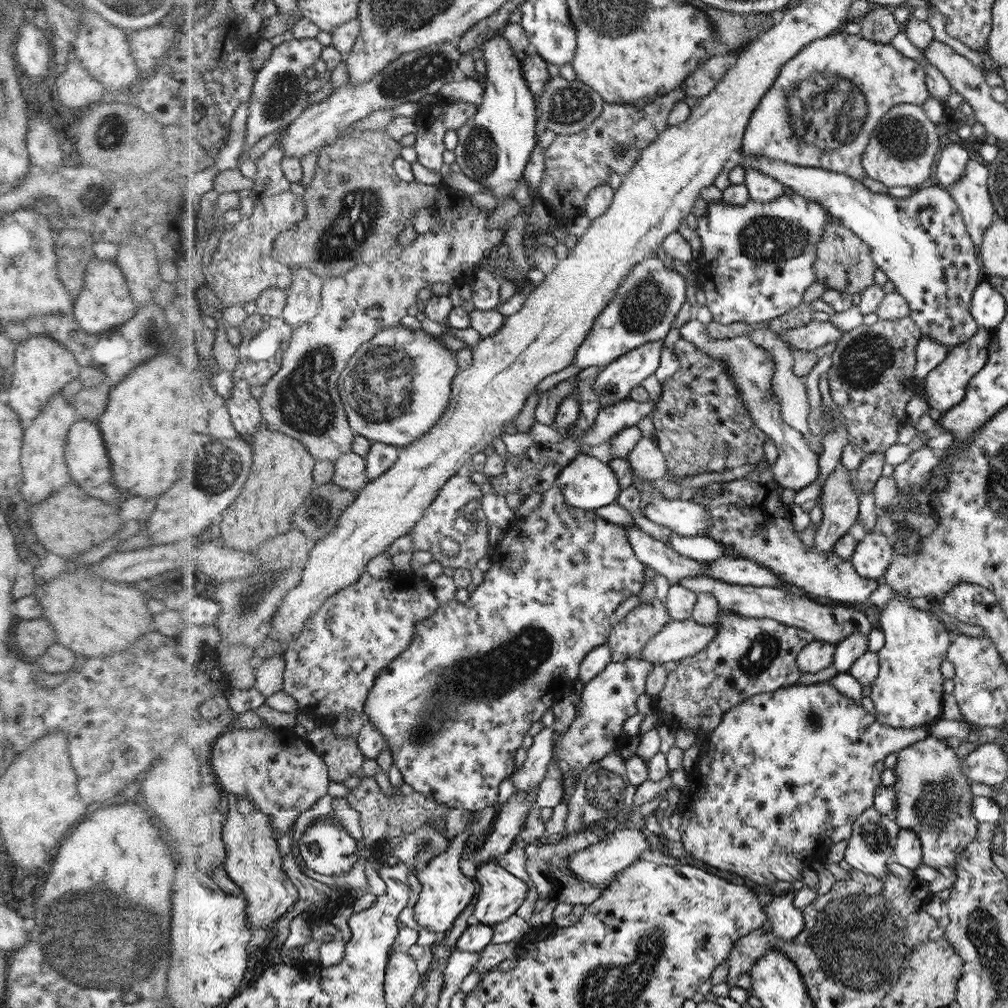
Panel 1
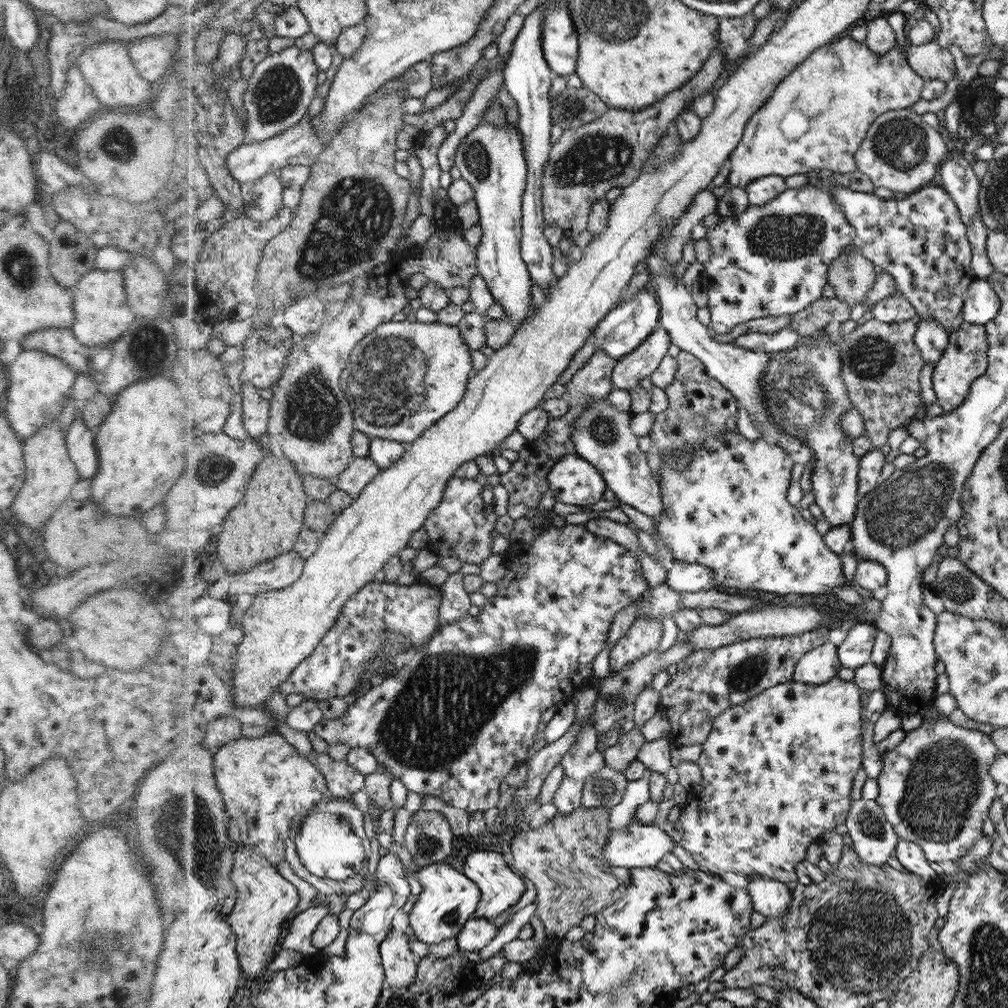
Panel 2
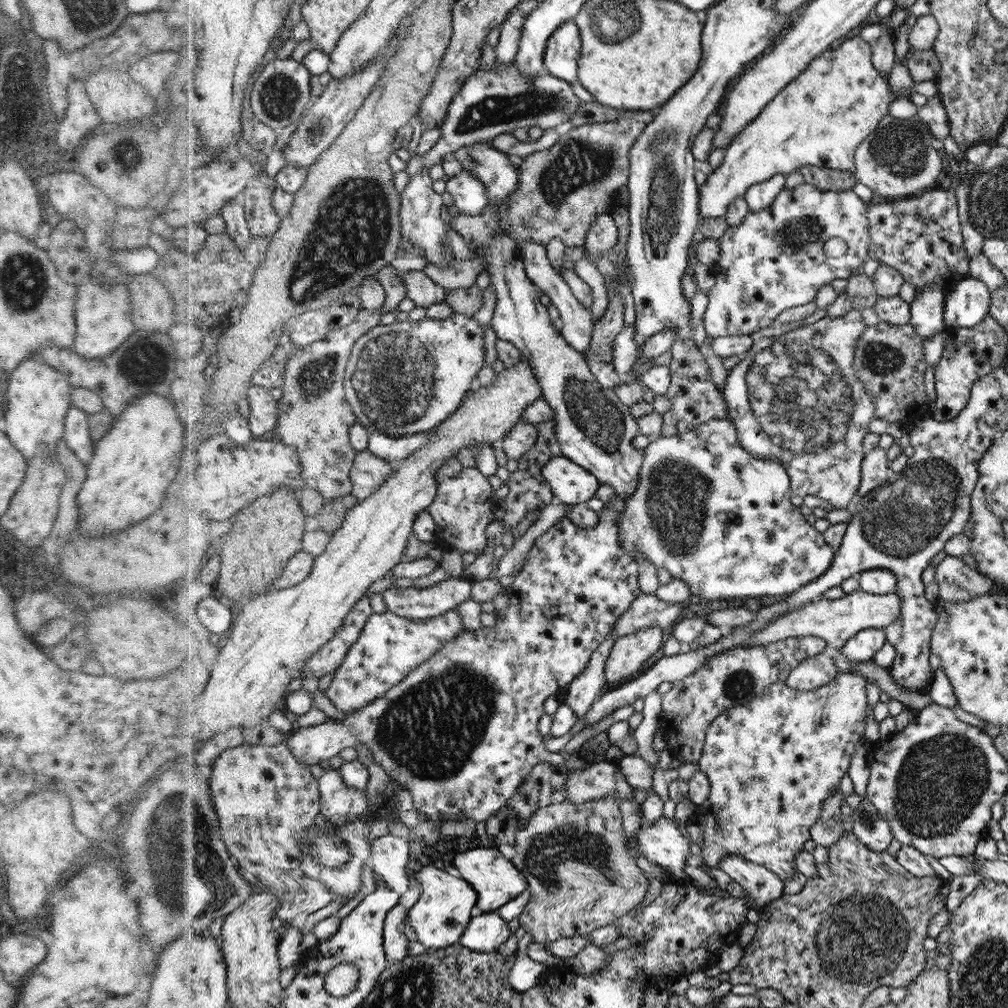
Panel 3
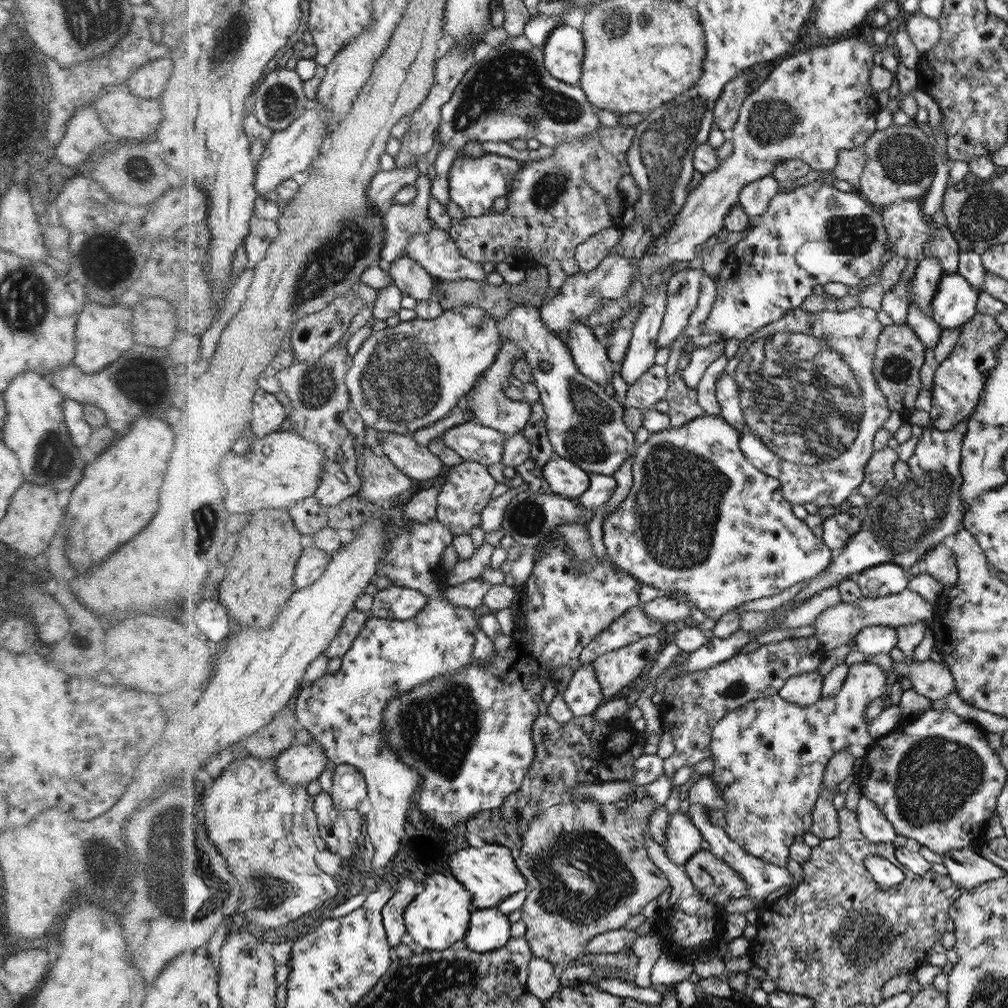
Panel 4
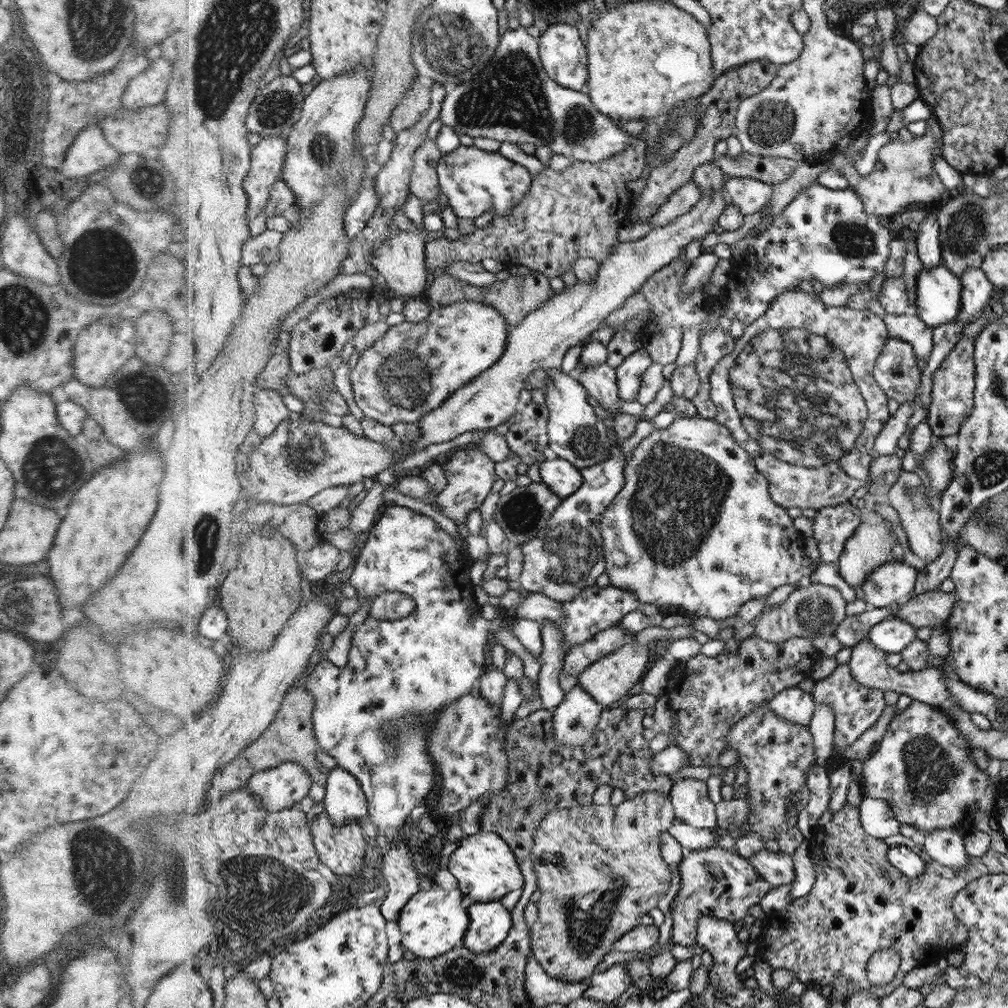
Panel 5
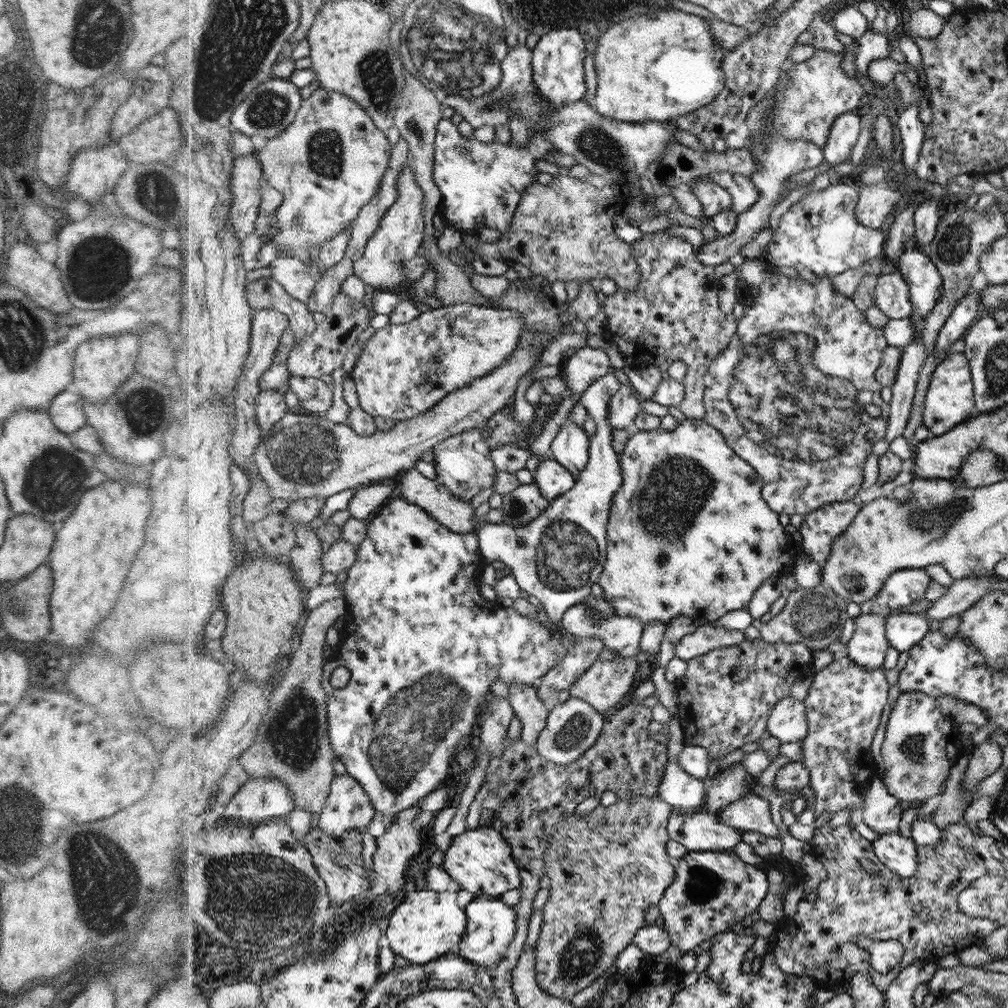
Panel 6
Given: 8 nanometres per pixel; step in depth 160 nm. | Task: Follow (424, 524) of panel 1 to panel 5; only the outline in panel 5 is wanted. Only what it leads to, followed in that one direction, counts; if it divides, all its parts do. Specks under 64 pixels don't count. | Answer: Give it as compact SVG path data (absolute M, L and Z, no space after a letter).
M474 446L454 448L442 467L447 484L437 496L438 510L458 523L466 523L471 510L478 509L494 484L494 461Z

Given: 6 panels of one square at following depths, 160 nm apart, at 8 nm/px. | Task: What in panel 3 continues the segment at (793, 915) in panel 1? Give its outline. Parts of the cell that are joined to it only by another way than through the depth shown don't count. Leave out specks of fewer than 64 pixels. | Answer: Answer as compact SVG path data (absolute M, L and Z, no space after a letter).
M724 856L719 860L722 869L732 881L744 888L744 892L754 899L752 908L760 910L766 903L779 899L783 895L784 882L764 865L740 858Z

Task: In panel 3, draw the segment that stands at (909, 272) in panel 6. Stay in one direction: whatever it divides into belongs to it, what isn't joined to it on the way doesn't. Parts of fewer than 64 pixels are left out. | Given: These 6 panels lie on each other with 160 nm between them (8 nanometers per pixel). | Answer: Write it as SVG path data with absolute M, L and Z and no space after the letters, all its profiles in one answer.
M972 276L967 279L955 283L954 288L945 294L944 303L944 322L946 328L973 328L978 324L986 315L989 314L991 308L991 295L992 292L983 281L978 280Z

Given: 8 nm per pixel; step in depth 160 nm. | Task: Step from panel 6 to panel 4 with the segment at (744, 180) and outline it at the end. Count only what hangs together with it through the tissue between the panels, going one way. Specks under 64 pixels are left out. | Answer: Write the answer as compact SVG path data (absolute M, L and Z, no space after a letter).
M768 174L763 179L747 184L740 191L738 203L748 216L760 216L766 212L770 201L778 193L780 184L771 174Z

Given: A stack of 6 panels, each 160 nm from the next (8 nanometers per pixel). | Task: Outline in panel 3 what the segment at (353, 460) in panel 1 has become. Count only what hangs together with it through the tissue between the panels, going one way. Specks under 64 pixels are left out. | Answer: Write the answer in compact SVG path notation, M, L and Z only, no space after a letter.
M370 449L359 451L357 461L352 470L352 482L355 484L353 492L362 501L370 498L394 477L394 466L389 460L374 454Z

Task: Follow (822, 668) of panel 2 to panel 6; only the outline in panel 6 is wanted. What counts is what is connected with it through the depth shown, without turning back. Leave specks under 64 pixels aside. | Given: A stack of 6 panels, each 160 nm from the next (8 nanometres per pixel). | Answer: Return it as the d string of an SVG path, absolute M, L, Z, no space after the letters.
M790 696L779 700L768 719L768 733L786 742L798 742L807 735L805 704Z

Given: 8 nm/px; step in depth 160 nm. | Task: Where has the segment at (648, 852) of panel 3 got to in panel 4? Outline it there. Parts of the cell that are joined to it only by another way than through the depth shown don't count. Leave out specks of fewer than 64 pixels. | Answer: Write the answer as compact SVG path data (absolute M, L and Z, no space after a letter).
M677 812L669 816L666 826L666 843L664 852L670 861L676 863L680 868L690 858L701 850L700 845L704 840L701 833L692 824L693 821L688 814Z

